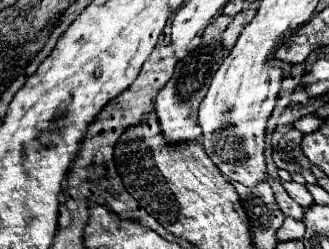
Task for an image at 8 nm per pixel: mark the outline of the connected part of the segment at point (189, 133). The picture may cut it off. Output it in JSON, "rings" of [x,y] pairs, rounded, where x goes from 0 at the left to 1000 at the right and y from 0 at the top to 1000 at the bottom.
{"rings":[[[653,153],[653,161],[635,161],[635,169],[617,161],[599,193],[568,209],[568,225],[556,241],[538,249],[526,313],[495,345],[495,361],[483,369],[477,410],[471,410],[471,442],[477,442],[477,466],[483,466],[489,522],[495,522],[502,554],[520,562],[526,578],[611,562],[599,442],[605,442],[611,402],[629,378],[629,353],[635,353],[635,329],[641,329],[653,281],[678,257],[690,217],[696,217],[696,201],[678,193],[672,153]]]}

